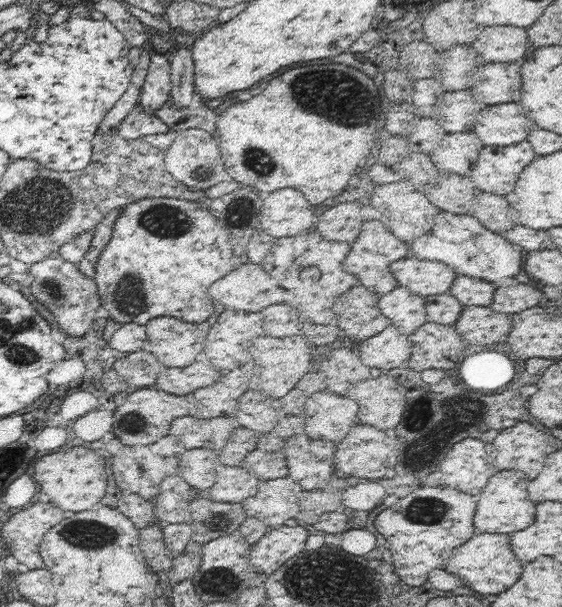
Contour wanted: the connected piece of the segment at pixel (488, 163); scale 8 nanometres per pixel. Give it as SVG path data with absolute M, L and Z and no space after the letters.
M527 140L512 146L484 146L470 178L478 192L508 194L513 190L520 172L536 157Z

